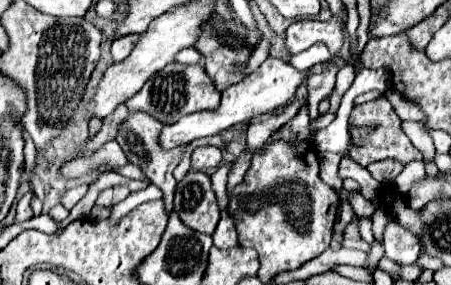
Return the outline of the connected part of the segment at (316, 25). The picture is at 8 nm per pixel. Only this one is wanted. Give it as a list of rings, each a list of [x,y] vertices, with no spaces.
[[[329,18],[327,22],[319,20],[297,20],[287,28],[287,50],[291,54],[303,52],[315,42],[323,42],[331,56],[335,56],[343,46],[343,24],[339,18]]]

